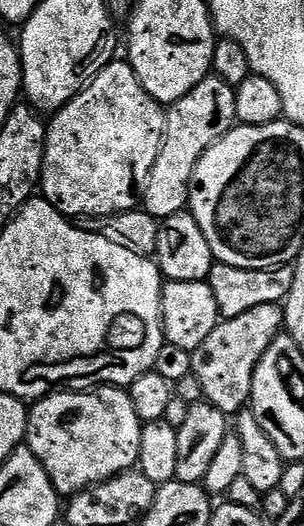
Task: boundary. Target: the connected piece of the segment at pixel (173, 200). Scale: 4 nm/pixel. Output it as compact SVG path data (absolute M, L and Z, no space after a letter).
M210 76L203 79L199 84L195 84L195 88L191 88L191 92L187 92L187 96L183 96L183 100L175 100L166 109L165 112L165 139L161 141L161 151L155 160L155 168L151 168L151 176L149 183L145 186L145 196L143 199L143 208L152 218L158 220L167 216L175 216L182 213L189 204L189 185L191 184L191 176L195 172L195 164L199 164L202 158L216 142L229 133L234 126L238 125L237 109L235 108L235 100L237 99L237 91L234 87L228 86L221 78Z

